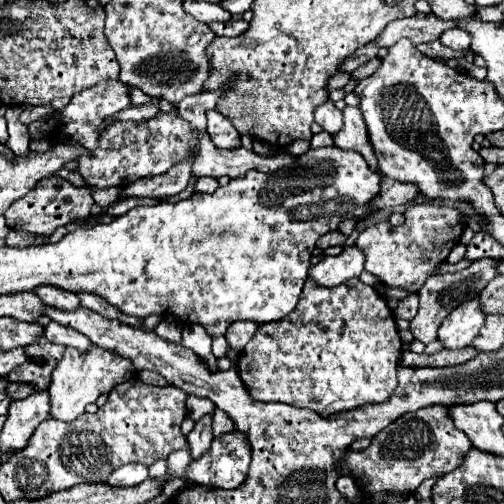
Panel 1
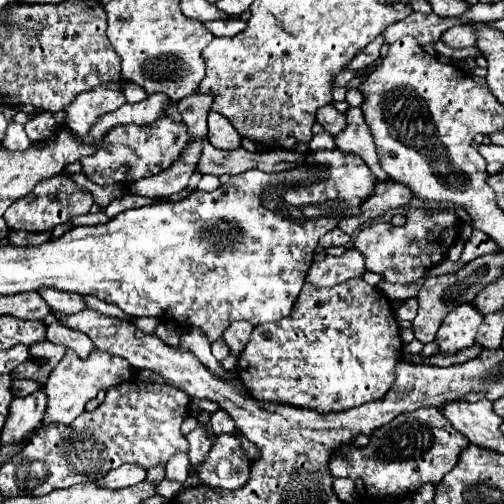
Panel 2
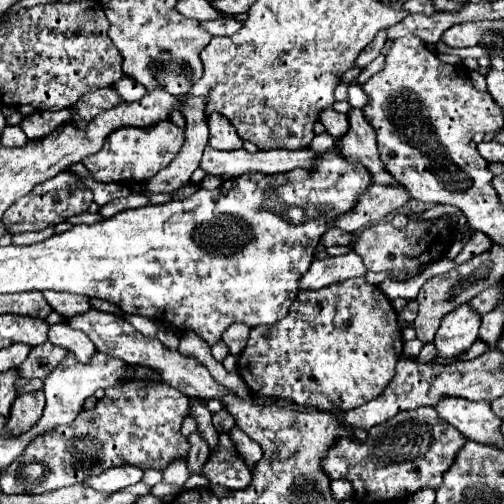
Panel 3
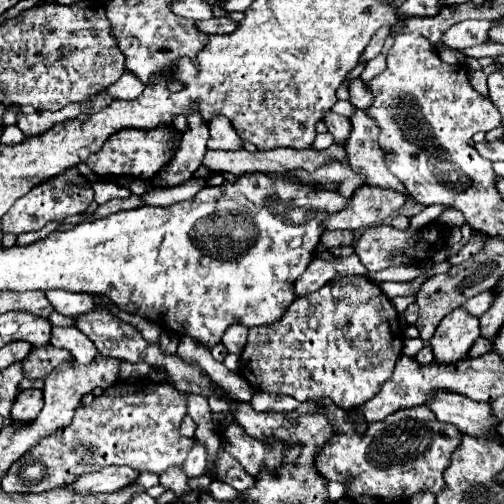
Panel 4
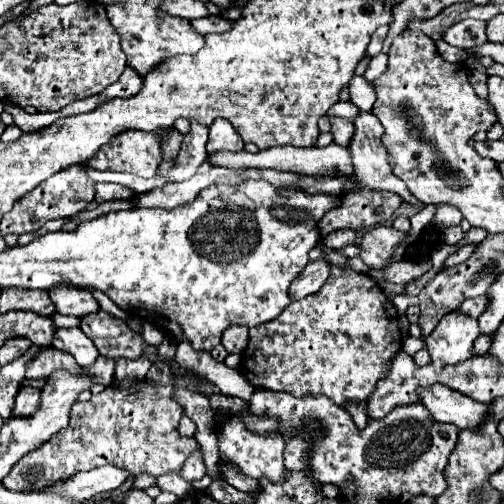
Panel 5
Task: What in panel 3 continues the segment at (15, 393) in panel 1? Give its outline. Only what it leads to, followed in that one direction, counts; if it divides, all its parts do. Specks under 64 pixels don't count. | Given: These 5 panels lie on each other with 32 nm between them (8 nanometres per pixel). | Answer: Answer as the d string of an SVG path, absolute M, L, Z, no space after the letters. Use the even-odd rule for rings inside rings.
M18 378L16 380L16 392L18 394L26 394L26 392L32 392L32 390L42 390L42 382L40 380L28 380L28 378Z

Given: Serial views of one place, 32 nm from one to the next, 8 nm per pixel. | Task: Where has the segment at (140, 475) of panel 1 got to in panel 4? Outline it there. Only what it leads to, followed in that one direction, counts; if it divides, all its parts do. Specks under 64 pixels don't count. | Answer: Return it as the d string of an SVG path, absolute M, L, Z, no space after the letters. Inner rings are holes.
M108 466L100 472L90 472L88 476L82 476L72 486L76 488L76 492L116 492L128 484L134 484L138 476L140 472L130 466Z

